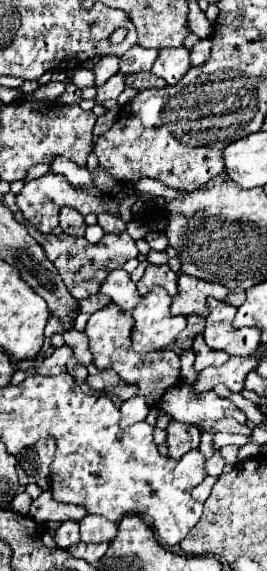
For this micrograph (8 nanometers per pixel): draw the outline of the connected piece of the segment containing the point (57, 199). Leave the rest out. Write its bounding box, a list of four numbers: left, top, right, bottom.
[16,172,120,234]

